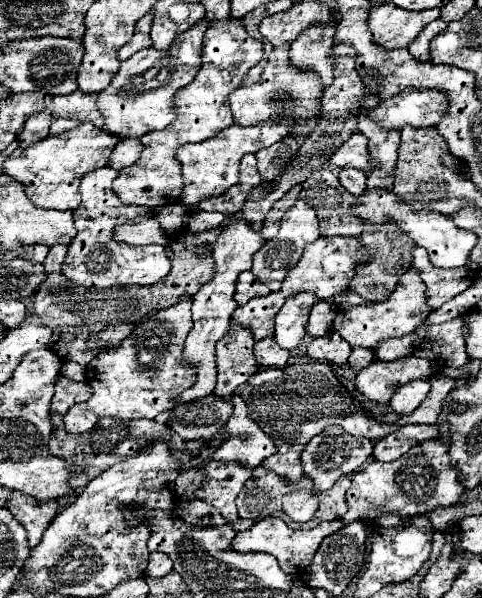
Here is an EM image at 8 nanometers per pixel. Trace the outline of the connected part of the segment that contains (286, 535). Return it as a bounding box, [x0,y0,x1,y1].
[231,517,345,575]

